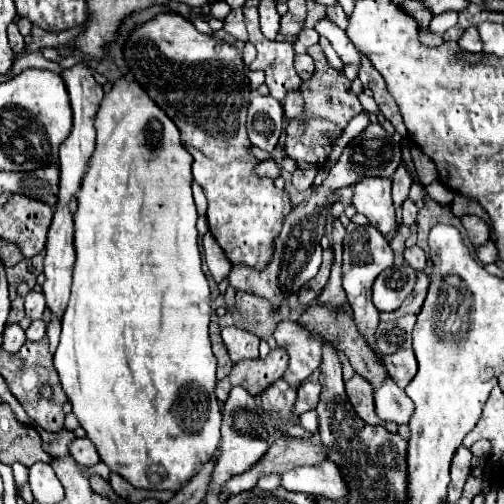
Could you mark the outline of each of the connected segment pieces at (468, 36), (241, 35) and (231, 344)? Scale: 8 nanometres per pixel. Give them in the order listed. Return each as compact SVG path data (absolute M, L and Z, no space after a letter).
M477 28L465 30L463 36L459 38L459 46L467 52L483 52L483 44L481 44L481 36L479 36Z
M242 8L232 9L224 20L223 29L231 36L241 41L248 40L248 33L244 22L244 14Z
M237 326L221 328L221 336L223 336L223 342L225 342L233 362L259 356L259 336L245 332Z

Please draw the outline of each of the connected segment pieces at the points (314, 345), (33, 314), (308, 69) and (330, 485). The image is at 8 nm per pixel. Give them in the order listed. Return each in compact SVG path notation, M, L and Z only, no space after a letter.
M291 320L279 322L273 332L277 344L289 350L289 368L283 380L291 384L291 388L299 388L299 384L319 368L321 342L309 334L311 332Z
M29 290L25 296L25 314L31 320L37 320L43 316L43 312L45 312L45 296L37 290Z
M297 54L295 56L295 70L303 80L309 80L313 76L313 60L309 54Z
M329 460L317 466L297 466L293 470L287 470L285 474L281 474L281 486L289 492L305 492L329 500L339 500L347 496L341 472Z

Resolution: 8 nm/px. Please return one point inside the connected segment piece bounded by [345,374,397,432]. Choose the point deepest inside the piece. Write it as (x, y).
(360, 392)

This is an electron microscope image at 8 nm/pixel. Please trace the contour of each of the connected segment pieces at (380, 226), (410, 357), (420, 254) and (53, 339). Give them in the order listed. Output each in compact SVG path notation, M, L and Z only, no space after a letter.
M363 178L359 184L353 184L351 204L357 212L365 214L383 236L389 236L397 230L395 208L391 202L391 180L389 178Z
M401 348L395 354L387 354L387 356L383 356L383 364L399 388L405 388L415 378L417 360L415 360L413 350Z
M413 246L413 248L405 248L403 250L403 258L405 262L415 268L415 270L423 270L427 266L427 258L425 258L425 252L419 248L419 246Z
M53 317L51 322L47 325L47 336L49 338L49 350L54 355L57 346L59 344L59 338L61 333L61 319Z

